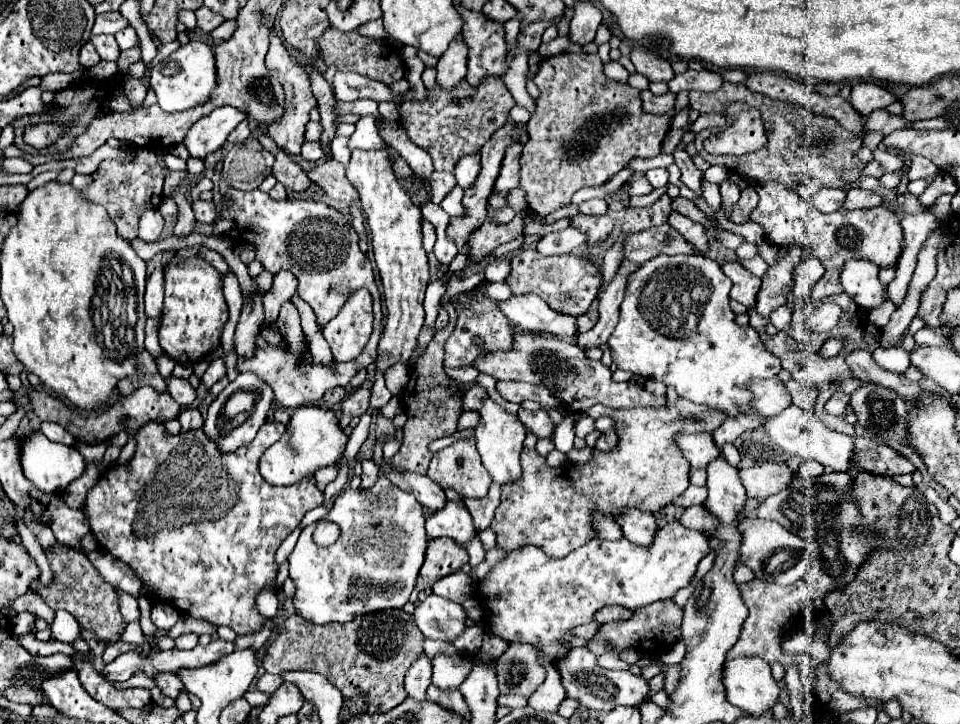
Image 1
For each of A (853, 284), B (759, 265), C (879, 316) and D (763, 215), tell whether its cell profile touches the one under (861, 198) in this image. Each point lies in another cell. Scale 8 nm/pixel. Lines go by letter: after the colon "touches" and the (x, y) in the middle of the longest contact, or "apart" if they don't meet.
A: apart
B: apart
C: apart
D: touches (862, 207)

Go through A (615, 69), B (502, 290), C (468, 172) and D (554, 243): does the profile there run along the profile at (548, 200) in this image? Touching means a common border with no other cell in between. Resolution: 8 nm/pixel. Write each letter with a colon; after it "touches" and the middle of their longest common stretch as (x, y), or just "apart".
A: touches (610, 77)
B: apart
C: apart
D: apart

